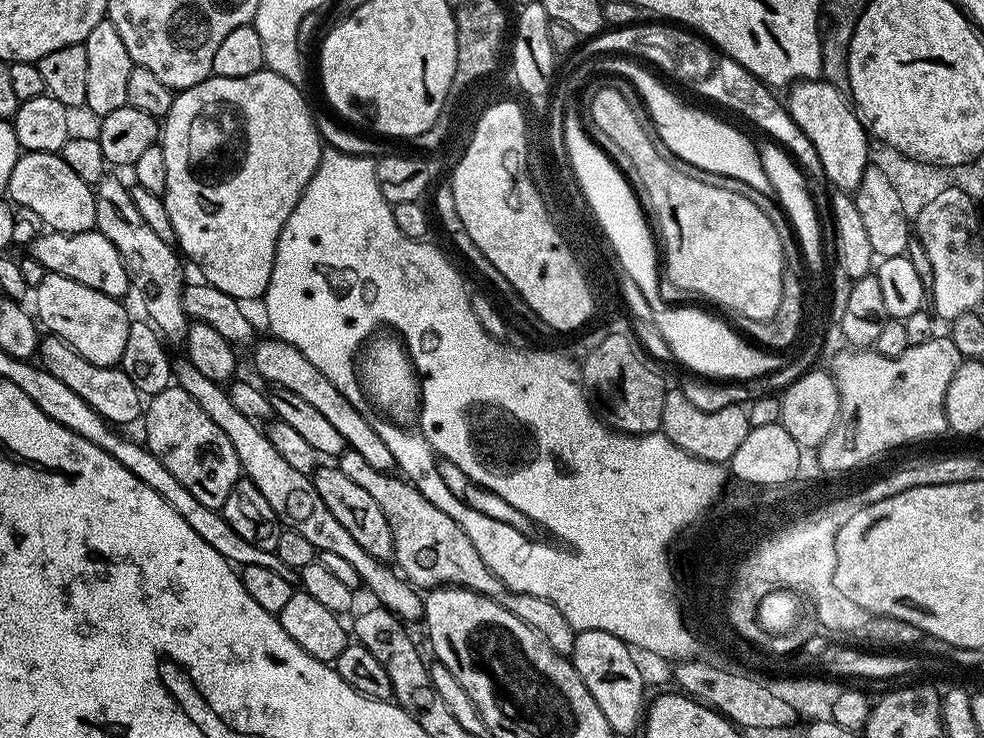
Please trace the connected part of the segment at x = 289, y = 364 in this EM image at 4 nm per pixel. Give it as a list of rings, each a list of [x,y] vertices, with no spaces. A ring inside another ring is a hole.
[[[267,339],[252,352],[252,364],[256,367],[257,374],[261,376],[259,379],[269,380],[267,382],[269,385],[290,390],[293,394],[298,394],[298,398],[310,402],[314,410],[319,410],[338,429],[338,434],[342,434],[345,445],[351,451],[362,454],[362,458],[366,458],[366,462],[370,462],[374,470],[391,473],[396,468],[394,454],[386,450],[386,442],[378,438],[374,426],[370,426],[370,422],[366,422],[366,418],[362,418],[362,414],[358,414],[358,410],[350,406],[346,394],[342,394],[342,390],[338,390],[338,386],[334,386],[334,382],[330,382],[330,378],[326,378],[326,374],[322,374],[318,366],[311,364],[306,354],[302,354],[297,348],[281,340]]]

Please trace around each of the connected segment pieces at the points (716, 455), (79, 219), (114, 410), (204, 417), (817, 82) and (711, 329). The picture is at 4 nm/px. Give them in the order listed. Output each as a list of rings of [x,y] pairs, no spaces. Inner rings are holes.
[[[665,391],[662,406],[662,435],[674,446],[686,450],[686,454],[696,456],[699,460],[709,460],[715,464],[727,465],[734,450],[742,446],[748,433],[748,410],[739,404],[731,404],[722,410],[698,410],[687,391]]]
[[[24,152],[10,170],[7,199],[33,212],[53,232],[91,232],[96,226],[96,194],[93,185],[82,182],[55,152]]]
[[[51,334],[41,339],[38,364],[58,378],[63,385],[70,386],[70,389],[74,390],[74,393],[78,394],[83,402],[88,403],[108,424],[121,426],[120,424],[132,424],[135,420],[137,423],[141,419],[142,397],[140,392],[134,386],[134,382],[126,378],[126,374],[119,366],[114,368],[98,366],[82,358],[82,354],[78,354],[78,350],[71,348],[62,337]]]
[[[170,386],[147,401],[146,411],[142,416],[143,424],[146,447],[157,456],[162,466],[170,470],[178,482],[204,506],[215,510],[223,509],[226,498],[230,498],[230,490],[234,490],[234,486],[242,479],[242,469],[234,446],[230,446],[230,438],[226,438],[226,434],[222,434],[222,430],[214,426],[210,414],[206,414],[206,410],[202,410],[202,406],[198,406],[198,402],[190,398],[186,390]]]
[[[823,78],[797,80],[787,89],[786,95],[786,109],[818,152],[829,185],[842,192],[855,193],[862,182],[864,171],[870,166],[870,136],[854,111],[849,97]]]
[[[670,306],[654,317],[662,337],[669,343],[673,357],[681,360],[692,372],[701,372],[704,378],[719,378],[724,382],[743,382],[755,376],[769,376],[782,367],[777,353],[749,342],[731,323],[723,324],[708,312],[699,312],[696,306]]]

